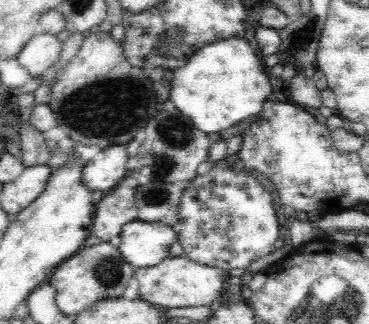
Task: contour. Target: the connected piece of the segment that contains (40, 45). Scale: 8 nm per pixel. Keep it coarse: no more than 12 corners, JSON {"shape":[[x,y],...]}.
{"shape":[[34,34],[17,61],[38,79],[60,55],[56,36]]}

